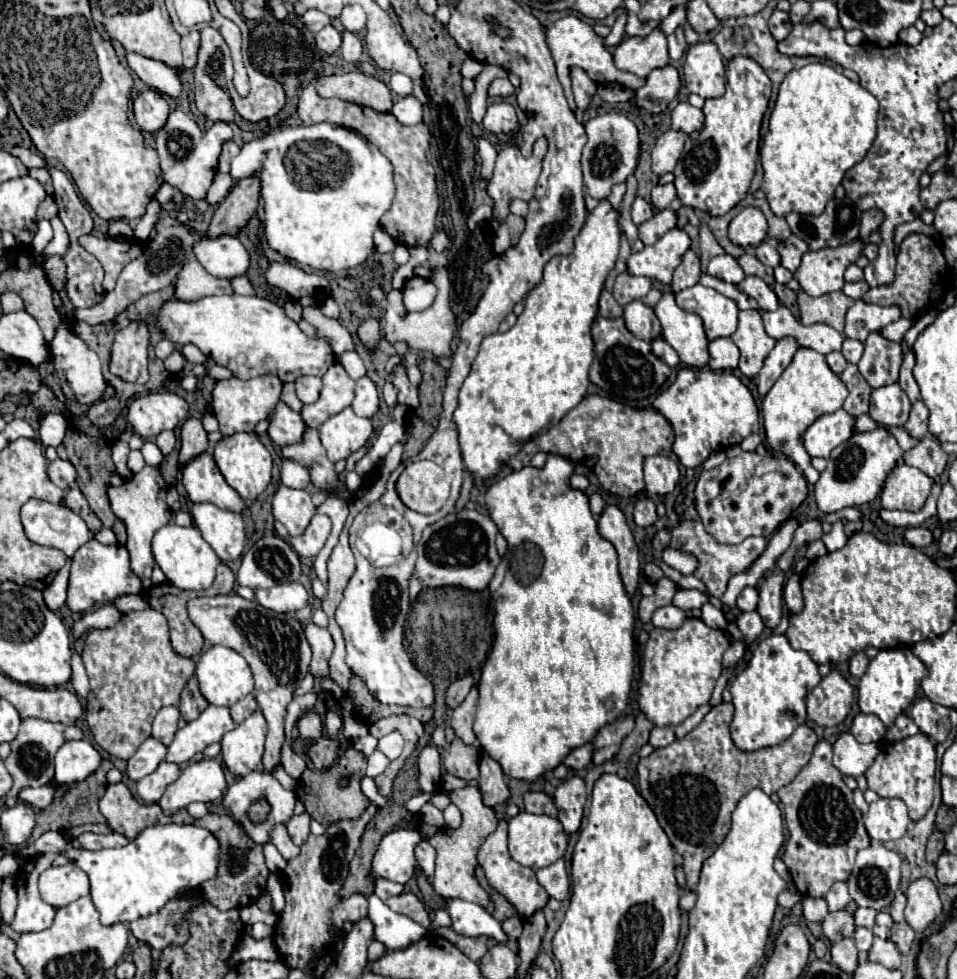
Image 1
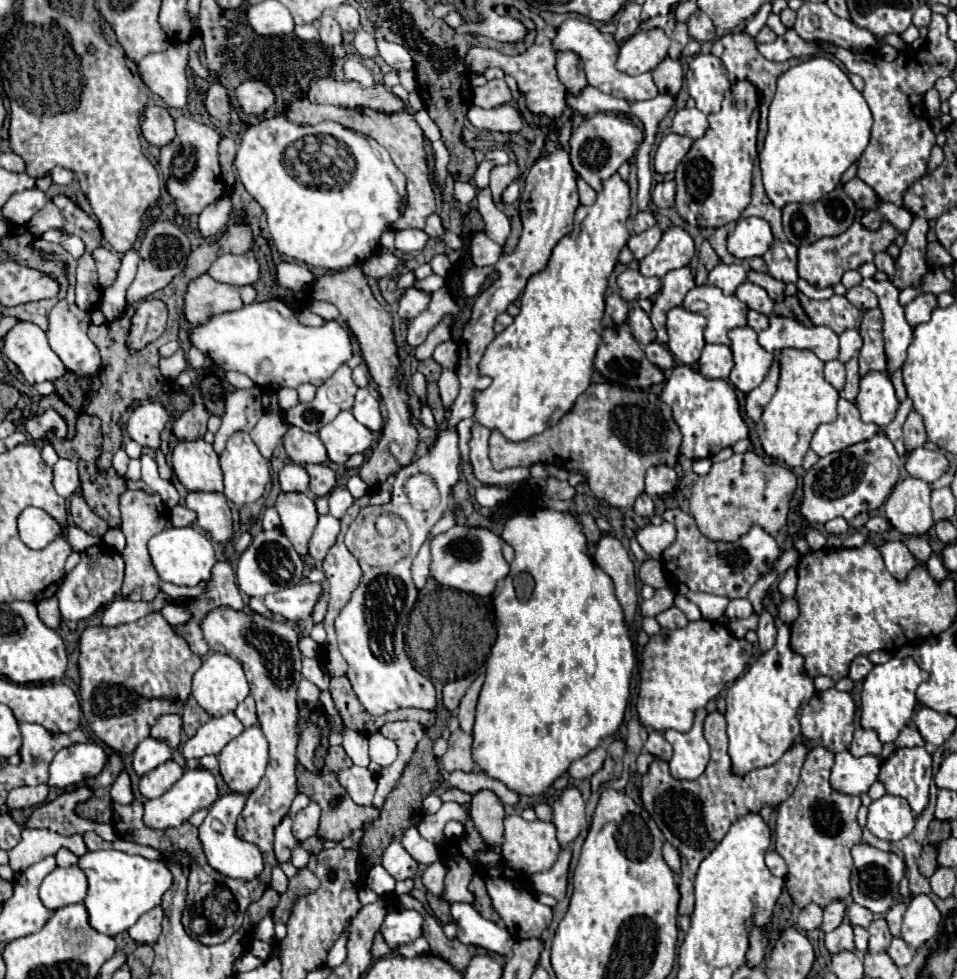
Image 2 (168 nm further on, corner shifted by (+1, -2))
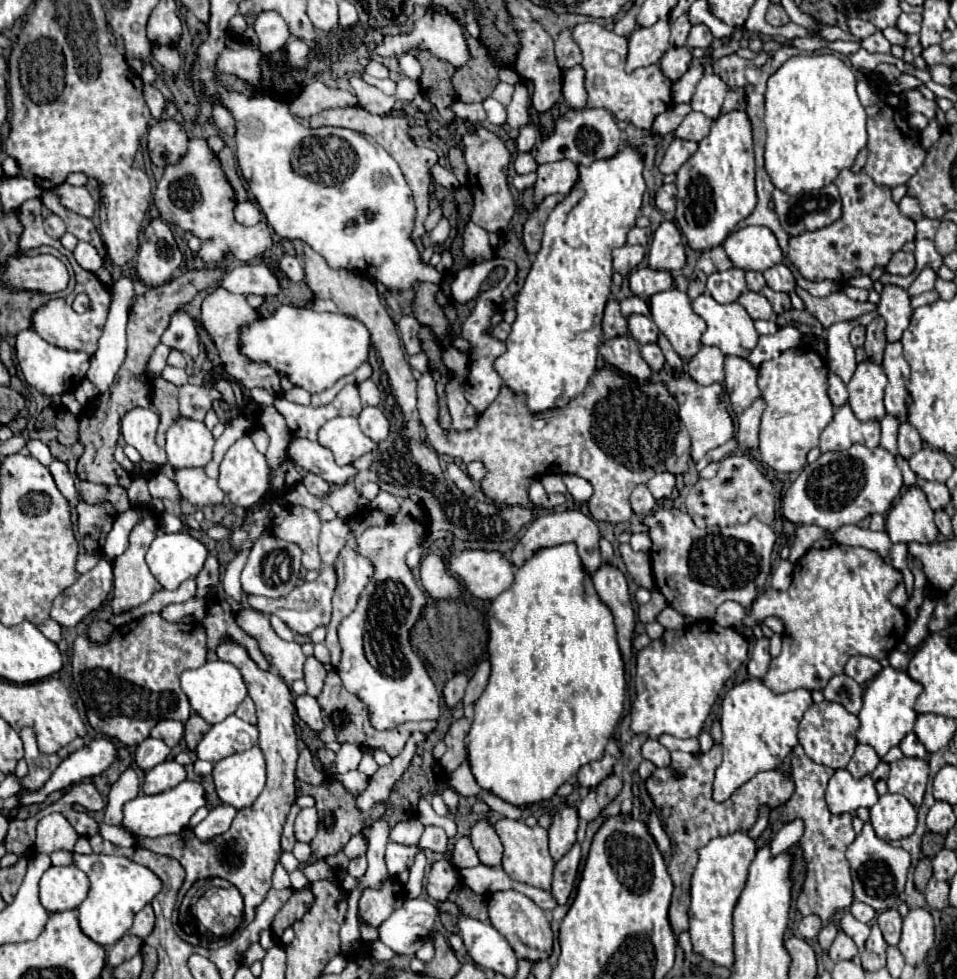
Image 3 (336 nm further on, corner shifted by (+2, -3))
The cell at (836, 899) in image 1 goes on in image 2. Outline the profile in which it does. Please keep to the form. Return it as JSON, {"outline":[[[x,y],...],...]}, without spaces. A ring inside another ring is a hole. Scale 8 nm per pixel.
{"outline":[[[834,900],[834,902],[824,910],[822,930],[824,930],[824,932],[832,932],[834,928],[838,928],[838,926],[842,924],[844,910],[846,910],[846,904],[844,904],[842,900]]]}

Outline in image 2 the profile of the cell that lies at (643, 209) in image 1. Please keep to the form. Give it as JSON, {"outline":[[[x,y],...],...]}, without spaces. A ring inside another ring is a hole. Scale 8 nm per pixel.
{"outline":[[[638,212],[636,218],[634,218],[634,222],[632,222],[632,230],[636,234],[640,234],[640,232],[652,228],[654,224],[656,224],[656,220],[654,220],[654,216],[650,212]]]}

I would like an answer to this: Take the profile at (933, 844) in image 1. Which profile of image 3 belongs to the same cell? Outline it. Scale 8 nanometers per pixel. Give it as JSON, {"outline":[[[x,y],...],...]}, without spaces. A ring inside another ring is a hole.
{"outline":[[[921,857],[921,861],[919,861],[917,867],[915,867],[915,887],[917,887],[919,891],[923,891],[925,885],[927,885],[927,881],[931,879],[931,875],[933,875],[931,859],[929,859],[929,857]]]}

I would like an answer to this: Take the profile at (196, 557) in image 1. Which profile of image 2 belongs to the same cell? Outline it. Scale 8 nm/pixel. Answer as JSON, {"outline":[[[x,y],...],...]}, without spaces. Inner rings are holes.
{"outline":[[[170,526],[170,528],[162,530],[148,542],[148,550],[150,550],[152,564],[158,572],[158,576],[164,582],[172,582],[176,586],[196,586],[198,582],[208,580],[210,570],[216,564],[212,542],[192,526],[186,526],[186,528]]]}

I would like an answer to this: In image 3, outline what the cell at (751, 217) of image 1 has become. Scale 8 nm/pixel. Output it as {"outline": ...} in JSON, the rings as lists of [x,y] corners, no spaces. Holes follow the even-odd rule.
{"outline":[[[751,225],[733,231],[725,239],[725,251],[731,263],[745,271],[765,271],[783,261],[783,253],[779,249],[777,239],[773,237],[773,231],[765,227]]]}

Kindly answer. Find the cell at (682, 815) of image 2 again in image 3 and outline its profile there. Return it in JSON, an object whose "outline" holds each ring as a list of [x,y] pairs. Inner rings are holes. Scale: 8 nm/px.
{"outline":[[[715,743],[711,747],[711,751],[701,755],[701,757],[693,757],[693,755],[687,755],[687,753],[685,755],[683,753],[673,755],[675,761],[671,763],[671,767],[655,769],[645,783],[647,793],[653,799],[657,815],[661,819],[661,825],[667,831],[667,835],[671,839],[671,847],[673,847],[673,859],[669,863],[669,875],[673,879],[675,891],[673,891],[673,899],[671,899],[671,907],[669,907],[669,921],[671,921],[675,935],[679,935],[681,931],[685,931],[689,927],[689,915],[687,915],[689,905],[691,905],[689,889],[691,889],[691,875],[693,875],[693,869],[697,865],[699,849],[705,847],[715,837],[731,835],[735,831],[749,831],[759,817],[761,805],[775,809],[775,807],[787,803],[789,797],[795,793],[793,779],[789,775],[785,775],[783,771],[773,769],[773,771],[757,773],[743,787],[733,791],[733,795],[727,801],[723,801],[723,803],[713,801],[713,777],[715,777],[717,765],[721,763],[721,753],[723,753],[721,743]],[[673,769],[683,771],[685,777],[675,779],[671,775]]]}

